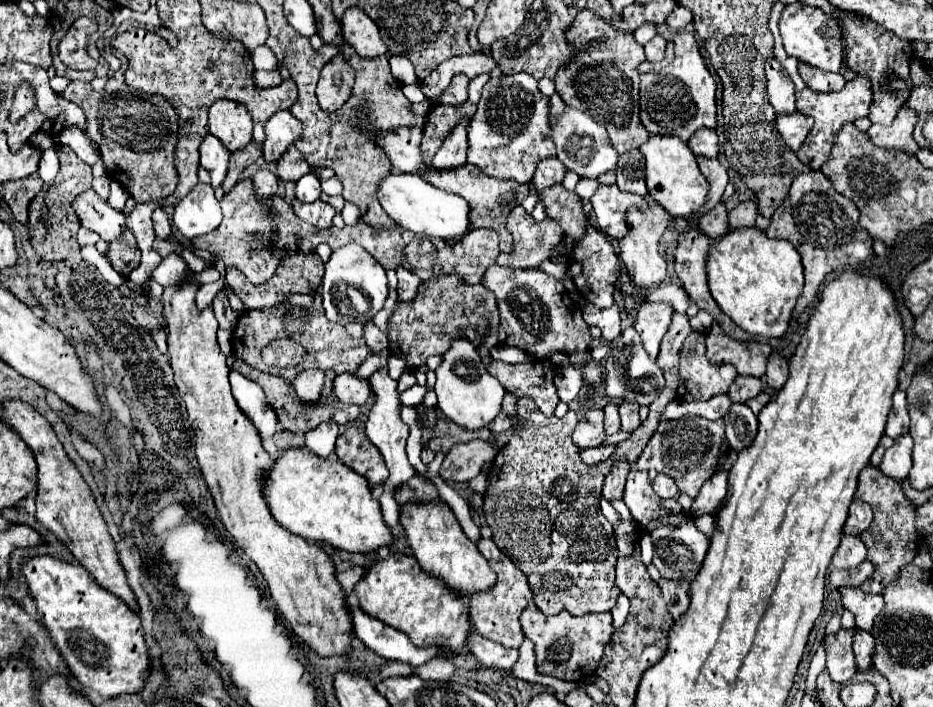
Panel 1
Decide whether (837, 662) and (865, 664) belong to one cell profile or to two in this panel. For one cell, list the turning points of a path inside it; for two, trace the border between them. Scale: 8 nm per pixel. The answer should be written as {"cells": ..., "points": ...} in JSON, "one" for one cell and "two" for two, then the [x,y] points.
{"cells":"two","points":[[856,628],[853,649],[855,654],[855,661],[857,664],[857,671]]}

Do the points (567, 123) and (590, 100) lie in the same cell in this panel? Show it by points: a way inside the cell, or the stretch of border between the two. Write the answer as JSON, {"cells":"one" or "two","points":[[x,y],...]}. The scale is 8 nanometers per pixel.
{"cells":"two","points":[[555,91],[563,98],[566,106],[582,111],[584,114],[589,114],[598,124],[605,126],[611,143],[621,155]]}

